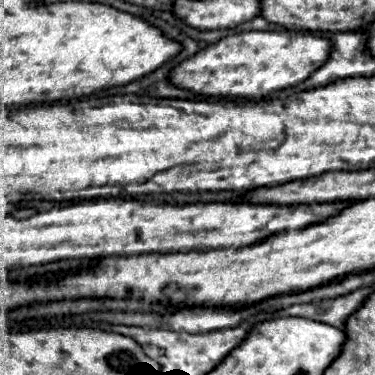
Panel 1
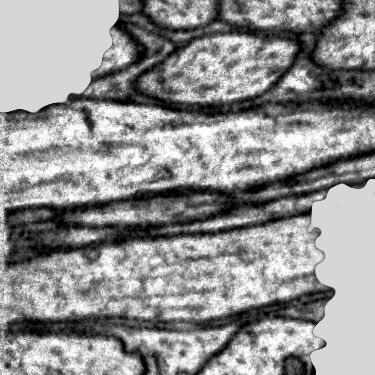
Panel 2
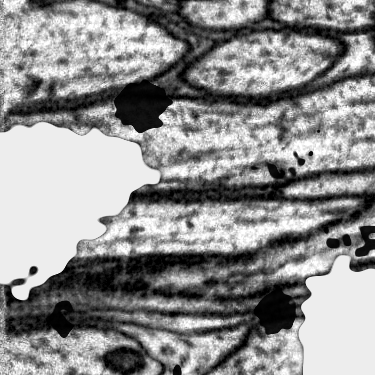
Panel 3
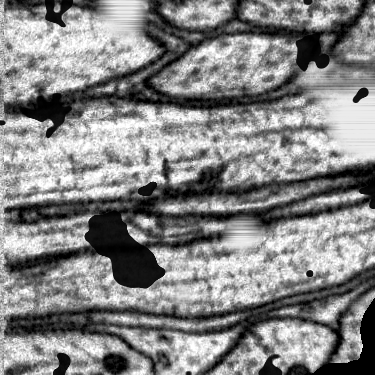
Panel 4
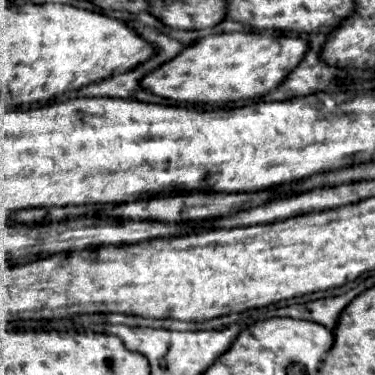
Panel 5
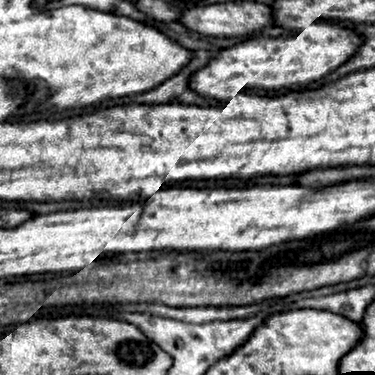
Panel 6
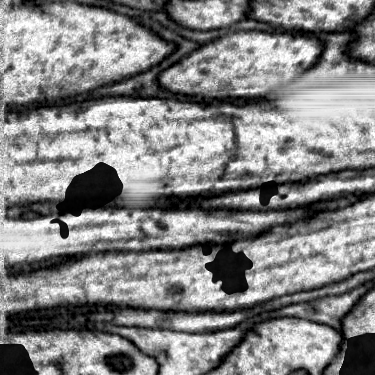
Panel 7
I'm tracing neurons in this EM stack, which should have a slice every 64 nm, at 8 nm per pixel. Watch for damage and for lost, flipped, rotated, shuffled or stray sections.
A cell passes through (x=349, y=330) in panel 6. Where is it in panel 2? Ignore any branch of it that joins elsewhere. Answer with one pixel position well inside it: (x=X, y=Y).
(x=269, y=364)

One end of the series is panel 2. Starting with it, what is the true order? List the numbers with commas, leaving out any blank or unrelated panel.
2, 5, 4, 7, 1, 3, 6

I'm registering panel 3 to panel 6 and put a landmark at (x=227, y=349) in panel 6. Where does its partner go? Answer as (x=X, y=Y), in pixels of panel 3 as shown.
(x=219, y=357)

